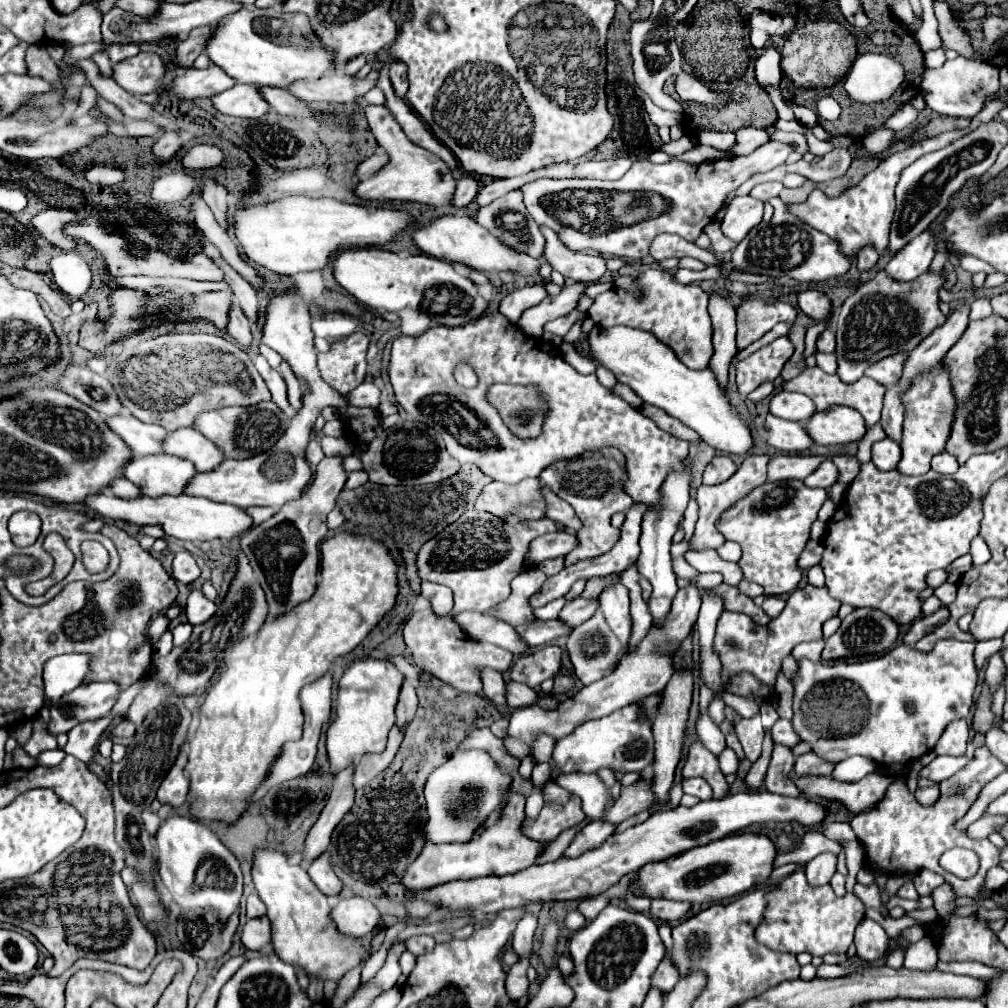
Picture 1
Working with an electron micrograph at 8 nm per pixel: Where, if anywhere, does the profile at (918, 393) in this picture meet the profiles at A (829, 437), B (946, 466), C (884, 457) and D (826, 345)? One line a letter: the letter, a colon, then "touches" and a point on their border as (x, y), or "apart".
A: apart
B: touches (934, 456)
C: touches (901, 455)
D: apart

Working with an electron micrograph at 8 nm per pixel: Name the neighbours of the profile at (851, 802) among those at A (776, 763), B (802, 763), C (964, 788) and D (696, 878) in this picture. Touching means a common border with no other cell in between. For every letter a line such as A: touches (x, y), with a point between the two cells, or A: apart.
A: touches (794, 783)
B: touches (810, 775)
C: touches (879, 799)
D: apart

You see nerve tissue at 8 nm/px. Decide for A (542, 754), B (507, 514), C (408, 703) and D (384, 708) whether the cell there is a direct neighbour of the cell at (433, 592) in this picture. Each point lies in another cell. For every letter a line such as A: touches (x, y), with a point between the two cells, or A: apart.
A: apart
B: apart
C: apart
D: apart

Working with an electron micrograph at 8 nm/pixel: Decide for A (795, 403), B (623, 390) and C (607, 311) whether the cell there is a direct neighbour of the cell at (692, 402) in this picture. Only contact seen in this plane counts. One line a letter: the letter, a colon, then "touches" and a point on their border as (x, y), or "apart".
A: apart
B: touches (633, 390)
C: touches (658, 339)

